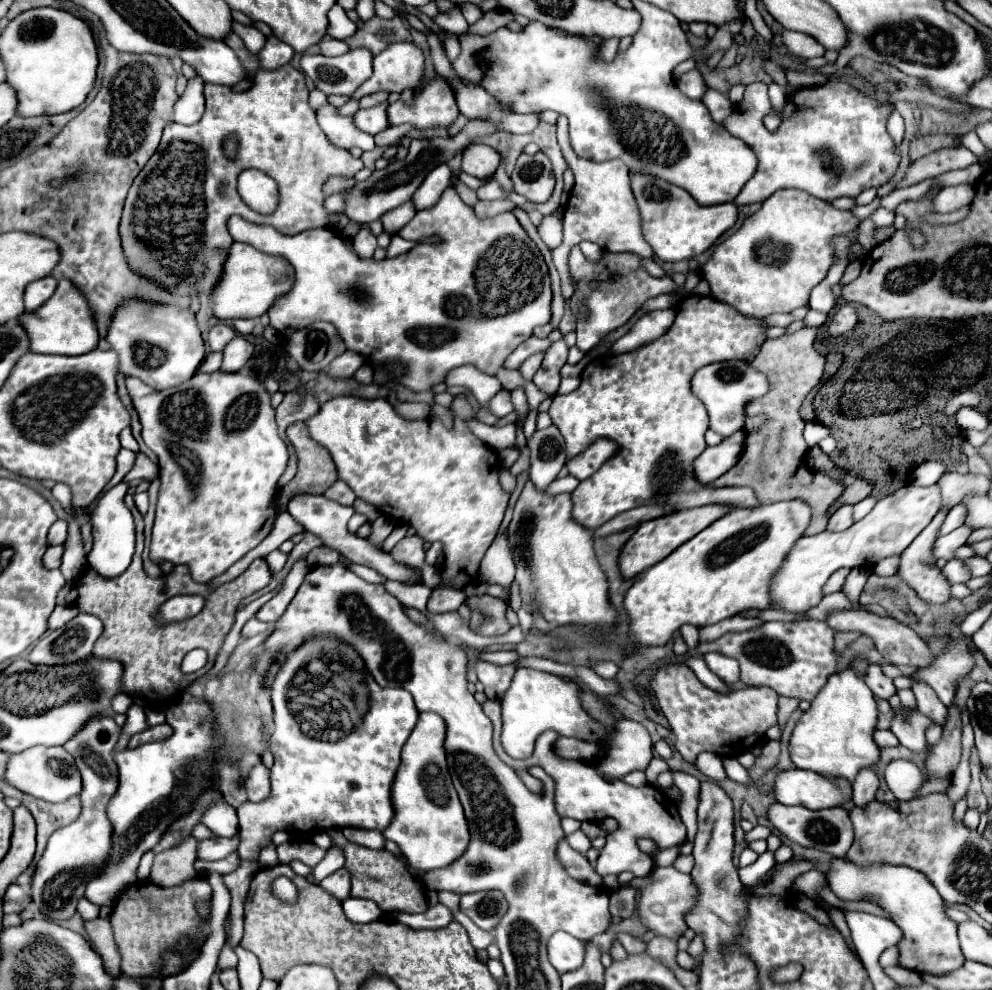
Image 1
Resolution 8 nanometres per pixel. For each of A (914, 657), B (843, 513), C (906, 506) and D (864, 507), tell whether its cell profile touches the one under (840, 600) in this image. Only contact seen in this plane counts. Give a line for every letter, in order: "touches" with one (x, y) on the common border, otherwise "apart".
A: touches (844, 609)
B: apart
C: touches (816, 605)
D: apart

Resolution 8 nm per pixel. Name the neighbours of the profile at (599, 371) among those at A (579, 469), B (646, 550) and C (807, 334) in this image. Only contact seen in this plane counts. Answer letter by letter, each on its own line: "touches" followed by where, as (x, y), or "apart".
A: touches (604, 461)
B: touches (702, 505)
C: touches (741, 485)

